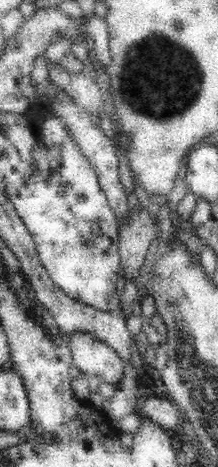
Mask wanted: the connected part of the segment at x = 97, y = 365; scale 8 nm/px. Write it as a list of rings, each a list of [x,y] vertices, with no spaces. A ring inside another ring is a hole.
[[[86,333],[71,335],[71,338],[72,365],[80,368],[82,374],[116,386],[124,380],[128,363],[106,343]]]

